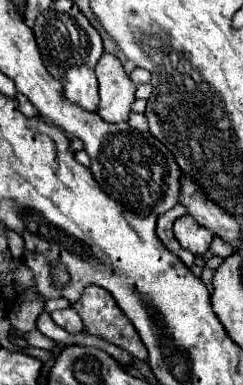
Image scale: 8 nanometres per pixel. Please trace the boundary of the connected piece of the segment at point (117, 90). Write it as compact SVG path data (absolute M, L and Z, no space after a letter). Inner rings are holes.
M103 54L95 66L99 80L99 108L97 114L107 122L127 122L135 102L137 86L125 74L121 62L113 54Z

